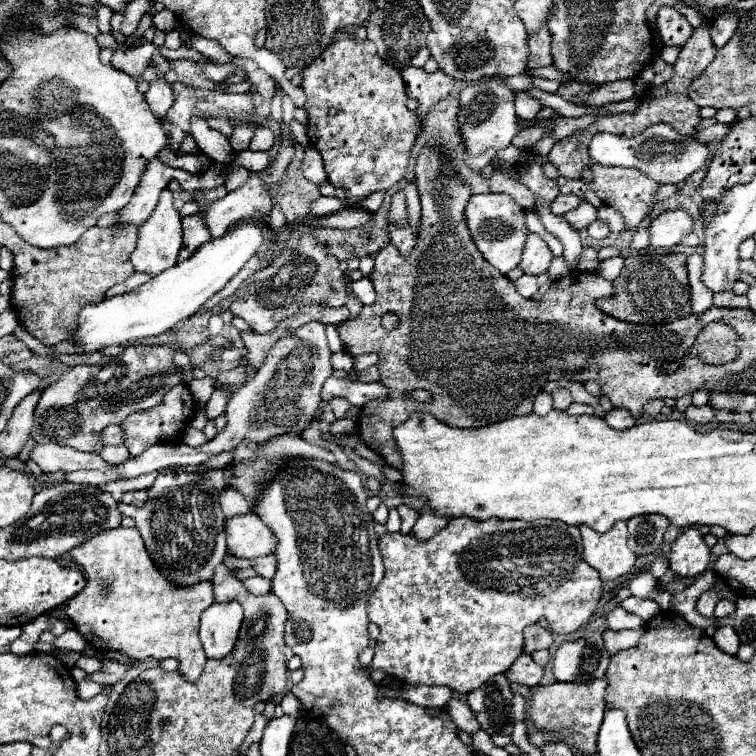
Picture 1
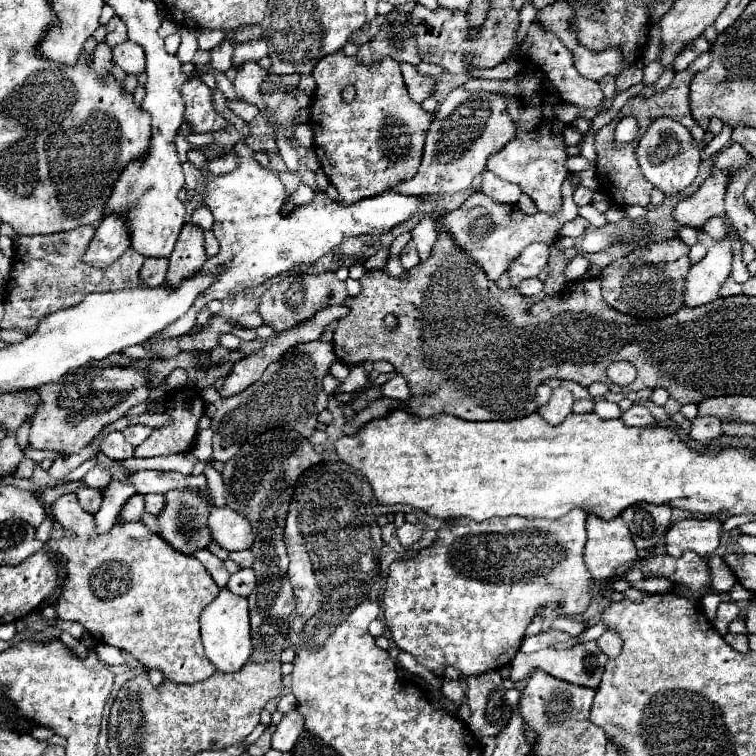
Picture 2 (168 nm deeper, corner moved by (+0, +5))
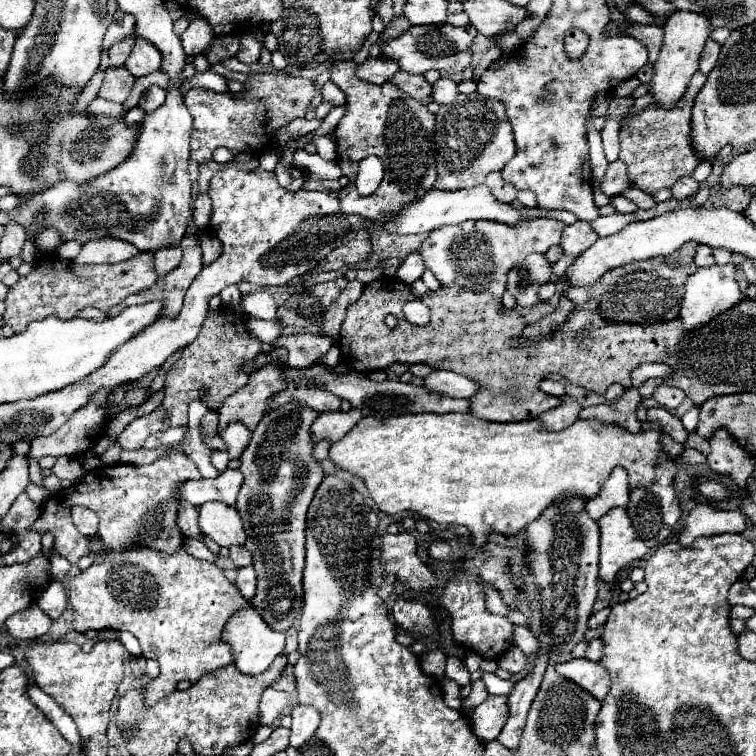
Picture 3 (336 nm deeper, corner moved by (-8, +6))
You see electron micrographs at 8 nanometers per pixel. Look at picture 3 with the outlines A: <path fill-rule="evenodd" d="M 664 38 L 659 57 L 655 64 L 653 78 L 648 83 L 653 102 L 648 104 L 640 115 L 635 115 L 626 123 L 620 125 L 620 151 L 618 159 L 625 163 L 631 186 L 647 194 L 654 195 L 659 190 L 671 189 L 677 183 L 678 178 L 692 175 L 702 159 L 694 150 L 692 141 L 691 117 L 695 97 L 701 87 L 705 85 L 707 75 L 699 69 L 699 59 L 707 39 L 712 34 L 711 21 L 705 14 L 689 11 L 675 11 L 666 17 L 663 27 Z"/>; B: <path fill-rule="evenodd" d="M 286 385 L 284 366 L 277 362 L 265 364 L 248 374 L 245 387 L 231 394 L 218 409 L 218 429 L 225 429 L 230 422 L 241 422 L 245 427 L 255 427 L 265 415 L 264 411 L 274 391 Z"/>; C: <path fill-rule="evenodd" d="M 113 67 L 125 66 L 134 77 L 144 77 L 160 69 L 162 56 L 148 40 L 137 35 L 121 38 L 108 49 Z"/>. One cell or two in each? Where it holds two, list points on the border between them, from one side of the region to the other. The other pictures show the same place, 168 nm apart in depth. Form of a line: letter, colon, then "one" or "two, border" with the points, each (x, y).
A: two, border (697, 68), (684, 91), (672, 105), (666, 108), (656, 102), (652, 103)
B: one
C: two, border (137, 36), (123, 63), (124, 65)

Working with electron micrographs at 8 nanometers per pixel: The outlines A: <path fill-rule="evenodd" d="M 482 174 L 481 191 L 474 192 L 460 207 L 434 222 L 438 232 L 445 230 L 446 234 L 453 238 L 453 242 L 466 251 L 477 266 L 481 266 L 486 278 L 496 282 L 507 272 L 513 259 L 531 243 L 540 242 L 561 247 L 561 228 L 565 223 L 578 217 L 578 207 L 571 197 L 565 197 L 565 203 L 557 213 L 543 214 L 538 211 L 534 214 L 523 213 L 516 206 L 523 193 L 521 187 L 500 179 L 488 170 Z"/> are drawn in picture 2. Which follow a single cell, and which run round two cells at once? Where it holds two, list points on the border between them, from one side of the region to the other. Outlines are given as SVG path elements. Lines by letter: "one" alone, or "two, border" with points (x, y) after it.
A: two, border (481, 190), (497, 202), (515, 205)

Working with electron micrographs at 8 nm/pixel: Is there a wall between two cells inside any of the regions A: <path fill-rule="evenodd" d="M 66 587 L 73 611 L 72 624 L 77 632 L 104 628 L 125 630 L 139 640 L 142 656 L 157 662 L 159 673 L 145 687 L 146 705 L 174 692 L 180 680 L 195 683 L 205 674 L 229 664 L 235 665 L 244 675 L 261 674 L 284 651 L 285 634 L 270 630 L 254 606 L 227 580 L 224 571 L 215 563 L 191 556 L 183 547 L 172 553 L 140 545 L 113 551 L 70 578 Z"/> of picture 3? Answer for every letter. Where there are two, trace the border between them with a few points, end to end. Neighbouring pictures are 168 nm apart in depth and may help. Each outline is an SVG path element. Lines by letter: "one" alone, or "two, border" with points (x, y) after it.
A: two, border (249, 604), (234, 612), (226, 620), (221, 630), (220, 639), (229, 646), (232, 663)

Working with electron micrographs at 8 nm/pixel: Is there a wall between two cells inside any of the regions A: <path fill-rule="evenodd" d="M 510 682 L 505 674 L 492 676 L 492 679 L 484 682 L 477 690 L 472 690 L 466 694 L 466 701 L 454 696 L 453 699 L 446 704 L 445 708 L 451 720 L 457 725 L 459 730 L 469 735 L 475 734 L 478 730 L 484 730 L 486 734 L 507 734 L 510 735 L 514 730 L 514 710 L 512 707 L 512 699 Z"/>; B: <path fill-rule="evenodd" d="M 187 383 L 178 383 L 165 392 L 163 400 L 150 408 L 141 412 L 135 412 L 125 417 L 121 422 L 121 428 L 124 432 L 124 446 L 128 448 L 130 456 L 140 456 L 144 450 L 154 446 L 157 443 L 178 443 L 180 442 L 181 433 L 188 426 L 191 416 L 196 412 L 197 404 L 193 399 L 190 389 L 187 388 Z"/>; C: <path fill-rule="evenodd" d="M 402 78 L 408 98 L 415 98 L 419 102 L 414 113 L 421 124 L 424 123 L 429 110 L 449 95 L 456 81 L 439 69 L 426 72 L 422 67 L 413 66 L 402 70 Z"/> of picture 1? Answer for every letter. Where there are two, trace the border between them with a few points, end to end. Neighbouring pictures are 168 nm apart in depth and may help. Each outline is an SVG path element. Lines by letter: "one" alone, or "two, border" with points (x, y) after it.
A: two, border (466, 701), (466, 704), (482, 728)
B: one
C: one

